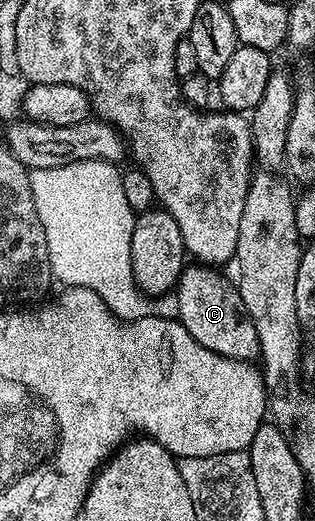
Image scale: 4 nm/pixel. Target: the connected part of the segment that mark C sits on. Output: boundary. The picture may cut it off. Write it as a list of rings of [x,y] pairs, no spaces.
[[[184,266],[173,288],[180,310],[180,325],[189,329],[189,337],[193,337],[193,341],[205,349],[213,349],[215,353],[234,359],[254,360],[259,353],[257,329],[253,325],[253,317],[249,317],[249,309],[245,309],[245,301],[241,301],[238,286],[232,280],[230,283],[219,272],[222,270],[214,266],[194,266]]]

